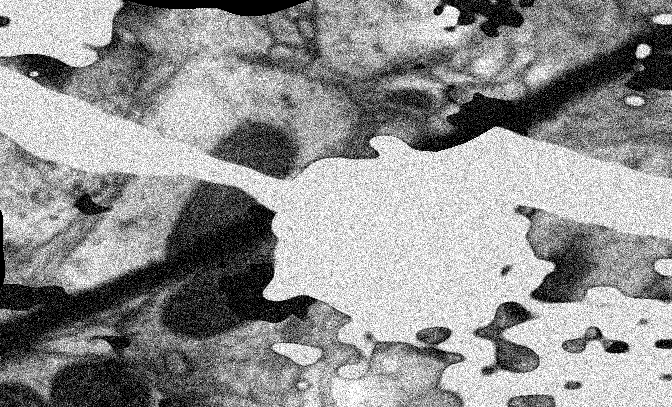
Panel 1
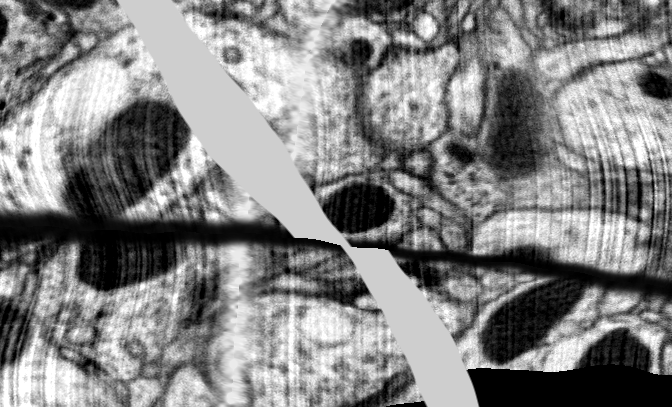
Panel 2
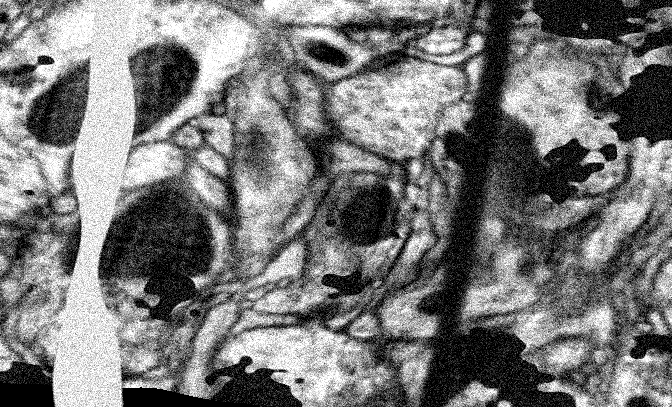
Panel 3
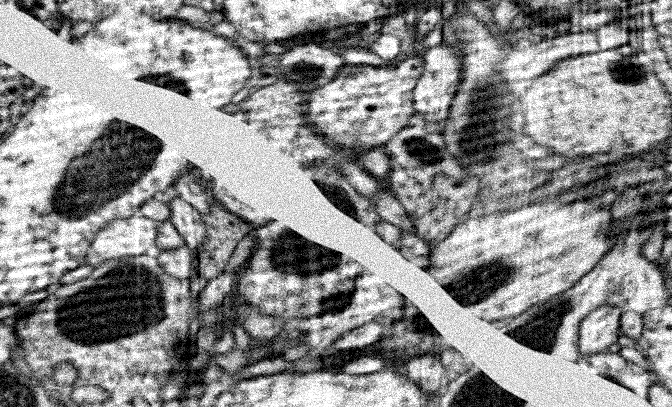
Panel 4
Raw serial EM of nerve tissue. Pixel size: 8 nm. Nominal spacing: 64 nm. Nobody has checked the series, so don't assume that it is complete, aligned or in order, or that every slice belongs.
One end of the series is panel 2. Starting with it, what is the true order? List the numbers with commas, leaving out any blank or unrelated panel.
2, 4, 1, 3

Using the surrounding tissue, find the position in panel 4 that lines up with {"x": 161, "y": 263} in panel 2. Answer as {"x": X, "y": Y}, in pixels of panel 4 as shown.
{"x": 141, "y": 320}

